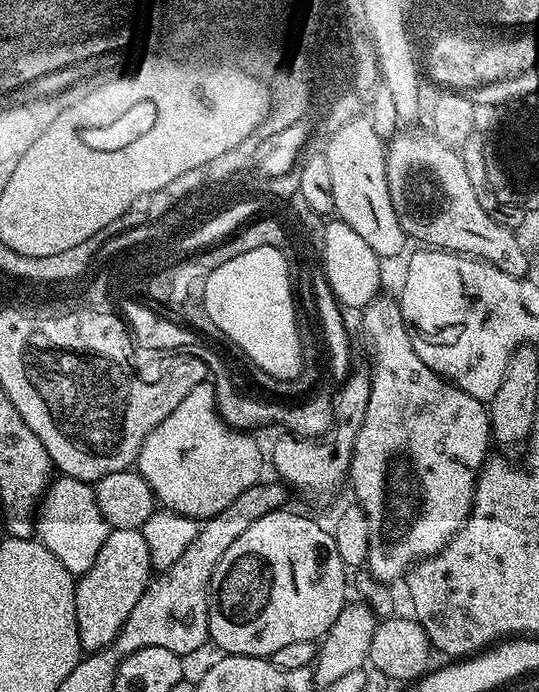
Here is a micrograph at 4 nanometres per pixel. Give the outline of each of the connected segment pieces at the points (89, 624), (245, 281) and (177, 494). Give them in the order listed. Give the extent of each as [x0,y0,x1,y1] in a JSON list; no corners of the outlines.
[[74,528,153,653],[204,246,306,380],[135,380,264,522]]

